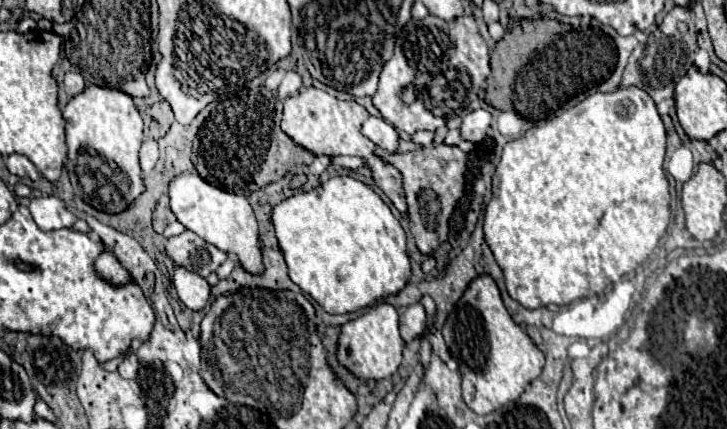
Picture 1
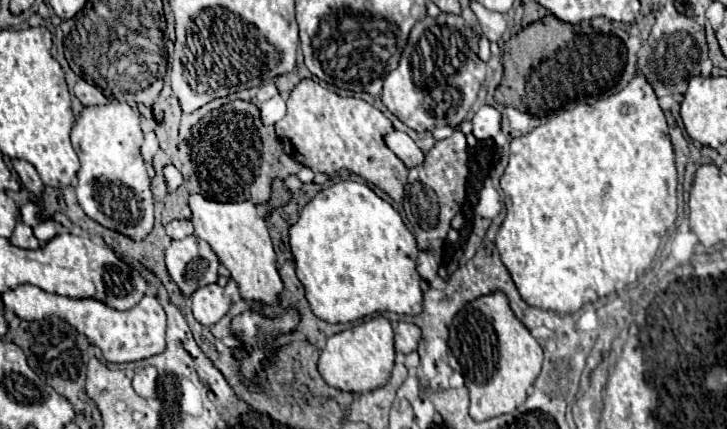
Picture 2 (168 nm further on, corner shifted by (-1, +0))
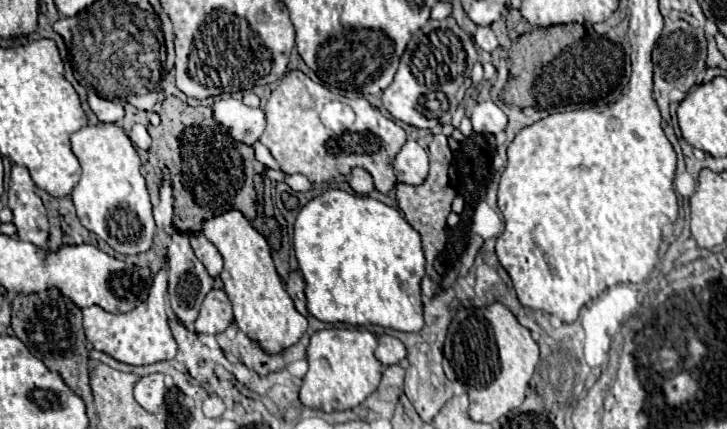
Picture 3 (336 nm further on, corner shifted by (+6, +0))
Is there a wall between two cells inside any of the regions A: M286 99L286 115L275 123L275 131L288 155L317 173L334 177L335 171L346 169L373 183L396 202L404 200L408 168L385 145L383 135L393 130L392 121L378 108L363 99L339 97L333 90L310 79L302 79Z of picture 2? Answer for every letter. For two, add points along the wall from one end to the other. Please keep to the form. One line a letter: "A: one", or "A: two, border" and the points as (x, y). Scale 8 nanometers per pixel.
A: one

